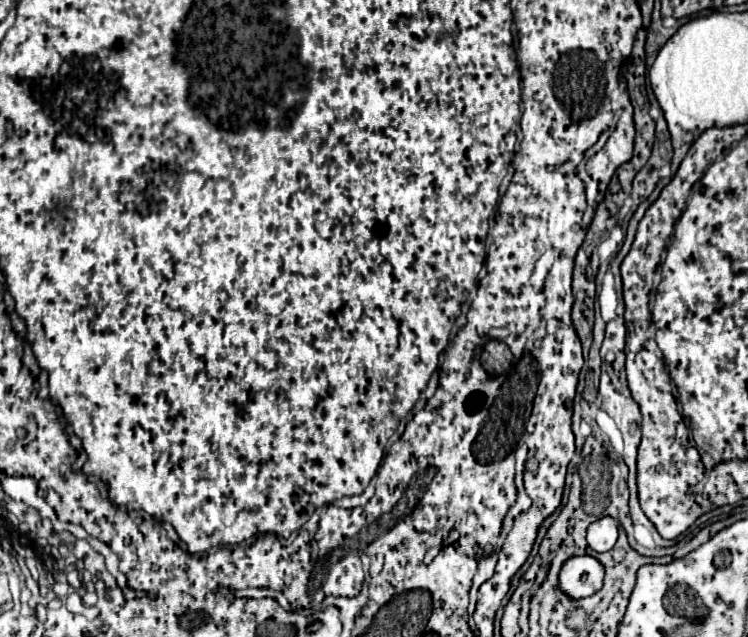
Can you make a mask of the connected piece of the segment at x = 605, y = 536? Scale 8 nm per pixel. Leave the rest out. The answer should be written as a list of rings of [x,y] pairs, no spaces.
[[[602,517],[594,521],[588,529],[588,545],[594,551],[612,549],[618,538],[619,525],[612,517]]]

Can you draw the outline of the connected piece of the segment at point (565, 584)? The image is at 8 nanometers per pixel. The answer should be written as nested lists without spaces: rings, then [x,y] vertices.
[[[590,555],[572,557],[562,567],[560,589],[574,599],[582,599],[594,595],[602,587],[602,577],[604,567],[594,557]]]

